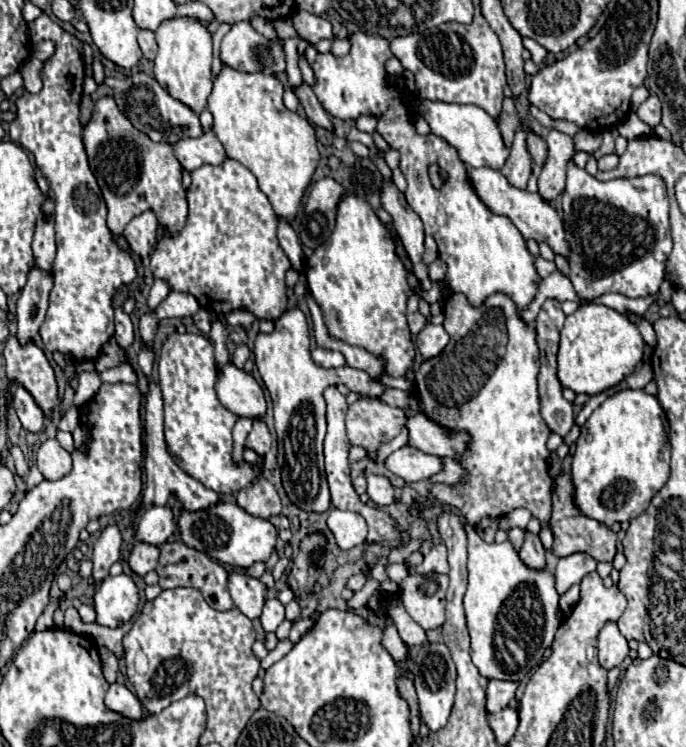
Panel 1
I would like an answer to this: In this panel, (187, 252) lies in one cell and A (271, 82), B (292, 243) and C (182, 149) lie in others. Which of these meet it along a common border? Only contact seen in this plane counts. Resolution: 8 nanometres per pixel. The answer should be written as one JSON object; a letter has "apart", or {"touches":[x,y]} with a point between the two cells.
{"A":{"touches":[256,181]},"B":{"touches":[281,246]},"C":{"touches":[209,164]}}

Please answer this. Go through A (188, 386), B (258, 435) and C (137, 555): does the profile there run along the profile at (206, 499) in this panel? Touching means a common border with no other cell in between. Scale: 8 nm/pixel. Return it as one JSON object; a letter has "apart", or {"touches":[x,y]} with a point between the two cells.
{"A":{"touches":[171,454]},"B":"apart","C":"apart"}

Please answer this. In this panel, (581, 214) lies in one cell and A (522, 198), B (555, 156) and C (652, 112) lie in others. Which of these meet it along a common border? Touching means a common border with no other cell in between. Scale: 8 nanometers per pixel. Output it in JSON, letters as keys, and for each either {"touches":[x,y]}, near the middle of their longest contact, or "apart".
{"A":{"touches":[565,237]},"B":{"touches":[566,177]},"C":"apart"}

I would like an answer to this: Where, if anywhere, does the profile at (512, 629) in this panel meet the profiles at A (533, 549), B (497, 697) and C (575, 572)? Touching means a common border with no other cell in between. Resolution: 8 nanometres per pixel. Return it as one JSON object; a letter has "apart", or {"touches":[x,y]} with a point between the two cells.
{"A":{"touches":[527,564]},"B":{"touches":[504,679]},"C":{"touches":[554,585]}}

